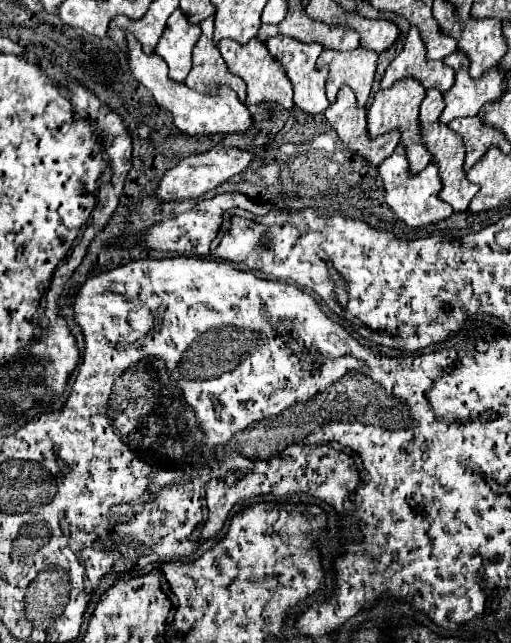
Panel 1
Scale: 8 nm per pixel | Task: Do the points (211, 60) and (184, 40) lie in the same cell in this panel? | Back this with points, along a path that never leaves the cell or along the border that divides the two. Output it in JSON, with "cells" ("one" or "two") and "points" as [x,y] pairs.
{"cells":"two","points":[[185,83],[192,69],[194,46],[196,46],[196,42],[198,42],[201,36],[199,25]]}

